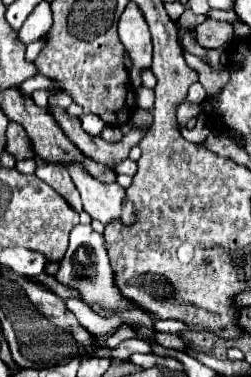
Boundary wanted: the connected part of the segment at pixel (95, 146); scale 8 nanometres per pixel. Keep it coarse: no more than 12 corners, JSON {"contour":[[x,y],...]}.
{"contour":[[50,107],[66,137],[90,159],[114,169],[144,137],[132,129],[118,143],[82,131],[78,117]]}

